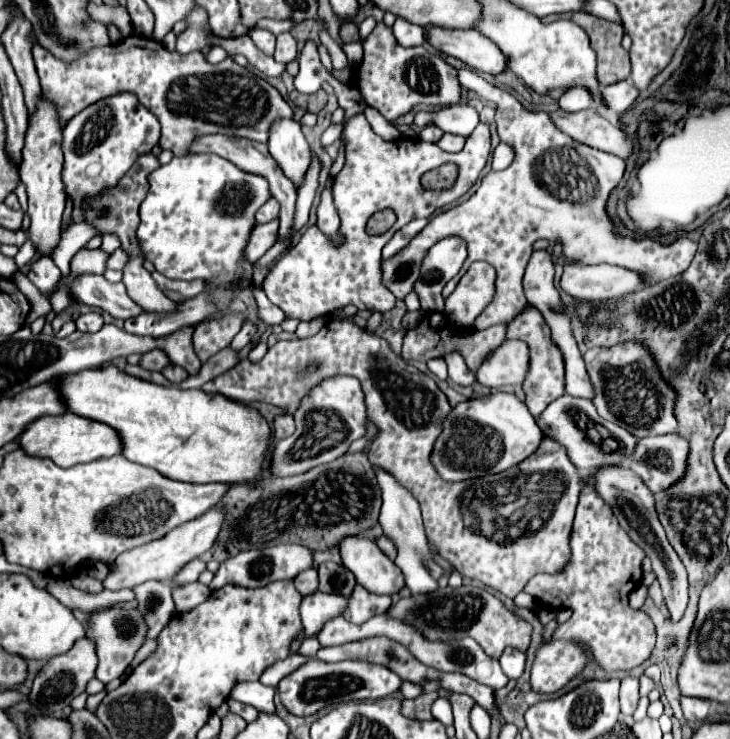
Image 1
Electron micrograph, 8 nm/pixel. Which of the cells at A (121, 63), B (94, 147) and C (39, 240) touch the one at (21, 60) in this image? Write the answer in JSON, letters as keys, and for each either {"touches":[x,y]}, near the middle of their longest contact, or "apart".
{"A":{"touches":[36,71]},"B":"apart","C":{"touches":[36,107]}}

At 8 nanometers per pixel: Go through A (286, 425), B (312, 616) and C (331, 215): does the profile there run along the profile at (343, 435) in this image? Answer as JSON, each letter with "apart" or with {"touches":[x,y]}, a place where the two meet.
{"A":{"touches":[292,433]},"B":"apart","C":"apart"}

